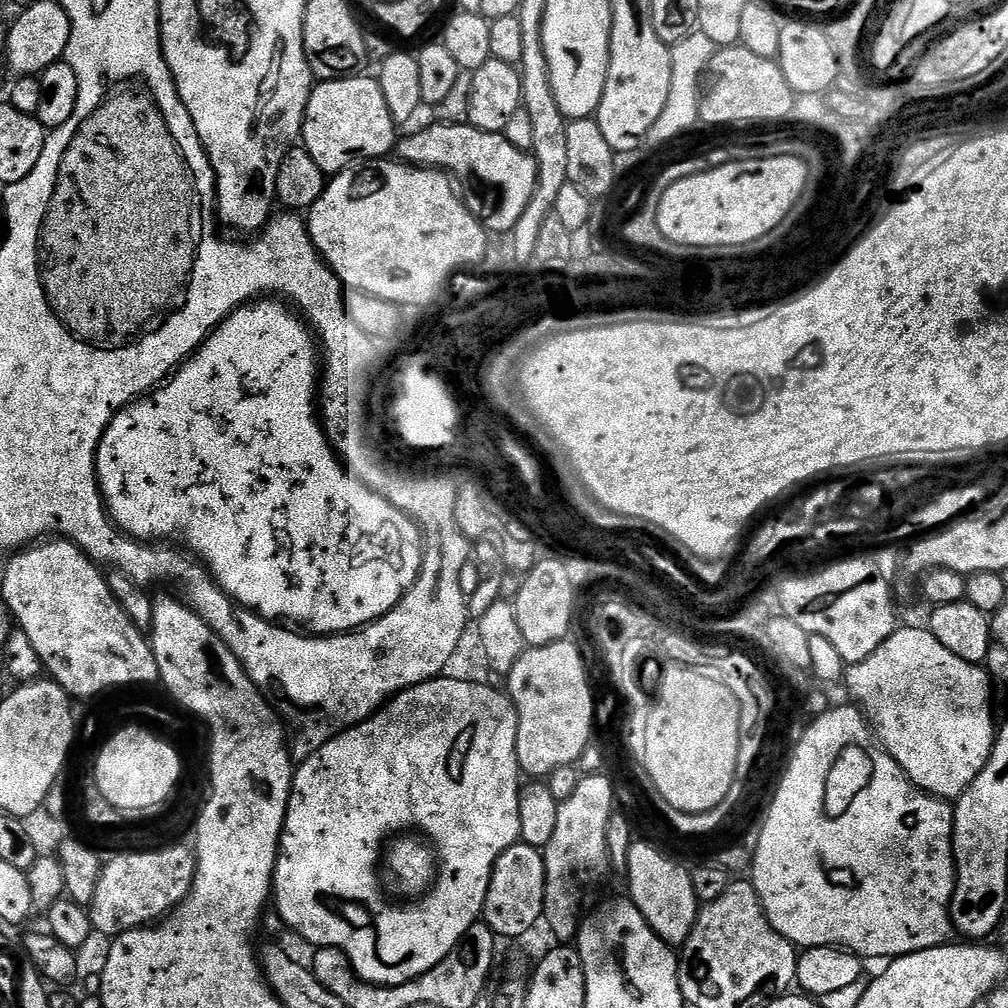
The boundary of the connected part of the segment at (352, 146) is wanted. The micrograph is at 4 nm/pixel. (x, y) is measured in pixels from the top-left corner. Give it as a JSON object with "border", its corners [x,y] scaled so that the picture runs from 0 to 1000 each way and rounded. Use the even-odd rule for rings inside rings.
{"border":[[[358,73],[334,79],[318,79],[311,86],[304,113],[300,146],[323,173],[341,171],[358,161],[375,159],[394,146],[395,125],[389,119],[379,85],[372,74]]]}

